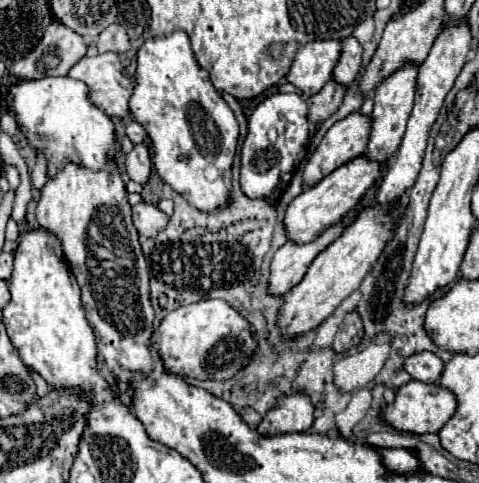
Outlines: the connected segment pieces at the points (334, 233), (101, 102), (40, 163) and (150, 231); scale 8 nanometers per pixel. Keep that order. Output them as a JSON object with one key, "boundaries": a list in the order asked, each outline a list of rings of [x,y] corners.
{"boundaries":[[[[342,222],[326,228],[314,242],[296,244],[288,240],[282,248],[276,250],[270,266],[270,294],[286,294],[290,292],[306,274],[312,260],[328,248],[340,234],[344,226]]],[[[104,52],[94,58],[84,56],[70,72],[70,78],[82,80],[90,86],[92,102],[108,116],[128,118],[128,98],[134,90],[134,76],[124,72],[118,54]]],[[[40,154],[38,156],[38,160],[36,160],[36,166],[34,166],[34,170],[32,170],[32,184],[40,190],[44,184],[46,184],[46,160],[44,160],[44,156]]],[[[138,202],[136,206],[132,206],[132,218],[138,234],[146,238],[156,238],[156,234],[168,222],[168,216],[160,208],[146,202]]]]}

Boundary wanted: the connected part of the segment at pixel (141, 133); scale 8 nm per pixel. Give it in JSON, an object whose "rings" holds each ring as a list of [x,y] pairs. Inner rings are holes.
{"rings":[[[132,120],[132,122],[126,124],[126,136],[128,136],[134,144],[140,144],[140,142],[144,142],[144,138],[146,138],[148,134],[146,134],[146,130],[142,128],[142,124],[138,124],[138,122]]]}

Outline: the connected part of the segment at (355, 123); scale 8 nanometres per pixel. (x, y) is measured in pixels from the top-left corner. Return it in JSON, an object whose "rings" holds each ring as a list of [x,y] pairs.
{"rings":[[[362,112],[348,114],[344,120],[336,122],[326,132],[320,146],[308,160],[304,168],[304,184],[306,186],[318,184],[338,166],[364,154],[370,130],[372,130],[372,118]]]}

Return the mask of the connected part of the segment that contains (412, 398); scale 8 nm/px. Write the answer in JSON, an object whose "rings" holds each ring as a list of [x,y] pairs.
{"rings":[[[410,380],[408,384],[396,390],[394,404],[384,406],[384,420],[396,430],[404,430],[412,434],[428,434],[428,432],[438,432],[454,416],[454,412],[456,412],[454,392],[438,384]]]}

